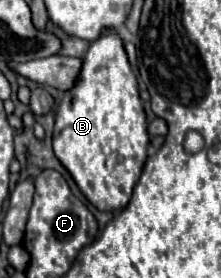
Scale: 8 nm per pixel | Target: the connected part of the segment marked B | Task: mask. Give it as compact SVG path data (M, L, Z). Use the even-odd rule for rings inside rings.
M108 28L90 42L82 70L56 106L54 154L98 210L122 210L140 178L150 144L138 82L128 64L122 38Z

